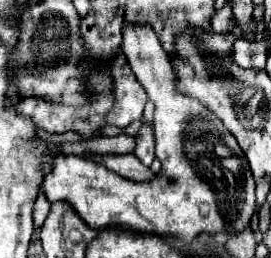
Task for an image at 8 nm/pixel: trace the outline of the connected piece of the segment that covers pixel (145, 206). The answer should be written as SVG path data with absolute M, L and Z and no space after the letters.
M125 21L121 51L127 57L137 81L143 85L143 89L155 105L155 153L161 161L161 171L155 175L155 179L137 185L135 181L129 181L109 171L101 163L89 161L79 155L61 155L53 161L53 171L43 179L41 191L47 195L49 201L69 201L73 209L79 213L79 217L83 217L83 221L93 229L103 229L107 225L123 225L141 233L175 235L185 241L191 241L203 231L237 233L245 229L255 211L255 181L235 137L205 105L201 105L193 97L175 91L175 75L169 57L167 53L163 53L163 47L159 45L155 31L151 31L151 25L127 25Z

